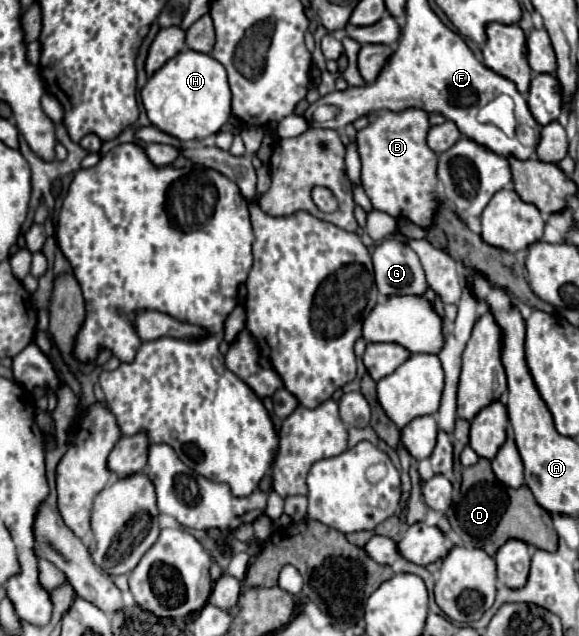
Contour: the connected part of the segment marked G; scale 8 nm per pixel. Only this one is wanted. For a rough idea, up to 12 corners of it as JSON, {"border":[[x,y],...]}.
{"border":[[398,238],[374,252],[382,296],[424,294],[428,282],[412,248]]}

